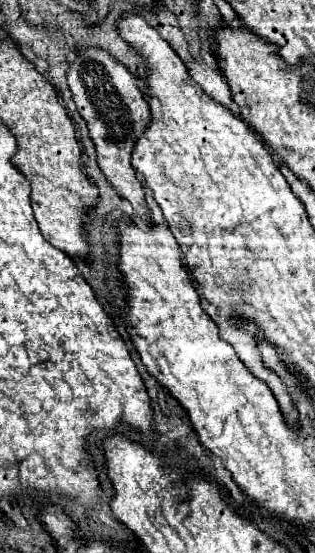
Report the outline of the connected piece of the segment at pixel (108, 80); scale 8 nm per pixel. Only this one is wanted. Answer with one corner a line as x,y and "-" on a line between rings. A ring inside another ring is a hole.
86,48
76,54
76,60
68,70
68,86
78,112
88,122
90,138
96,144
98,166
104,172
106,180
112,184
118,196
126,198
134,206
134,216
138,224
146,228
156,226
152,218
152,208
146,202
144,186
138,182
130,166
134,142
138,140
138,134
142,134
142,130
146,128
146,122
150,122
150,108
142,98
144,94
138,88
136,78
104,50

